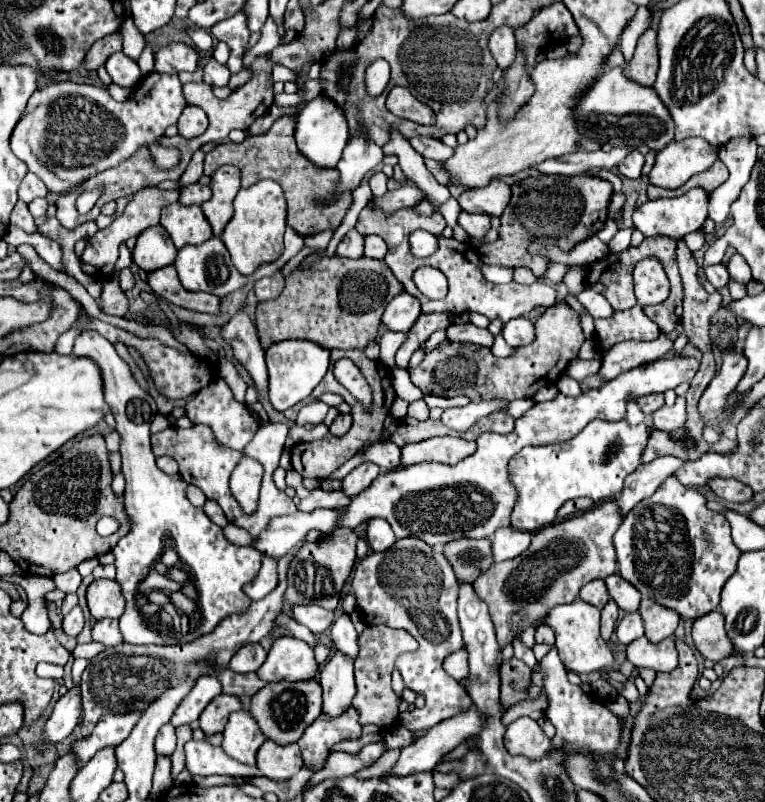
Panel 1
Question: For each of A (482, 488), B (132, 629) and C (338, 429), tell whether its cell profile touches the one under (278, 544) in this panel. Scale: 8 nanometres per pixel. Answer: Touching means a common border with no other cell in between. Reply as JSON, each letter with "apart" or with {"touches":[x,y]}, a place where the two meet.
{"A":{"touches":[340,517]},"B":{"touches":[258,550]},"C":"apart"}

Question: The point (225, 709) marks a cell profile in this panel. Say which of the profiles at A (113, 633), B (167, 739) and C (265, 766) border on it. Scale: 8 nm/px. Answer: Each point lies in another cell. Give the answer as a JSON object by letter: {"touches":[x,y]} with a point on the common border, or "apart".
{"A":"apart","B":"apart","C":"apart"}

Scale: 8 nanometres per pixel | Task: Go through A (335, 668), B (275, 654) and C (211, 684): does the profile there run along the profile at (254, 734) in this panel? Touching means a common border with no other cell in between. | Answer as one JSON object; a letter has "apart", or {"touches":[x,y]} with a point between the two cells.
{"A":"apart","B":"apart","C":"apart"}

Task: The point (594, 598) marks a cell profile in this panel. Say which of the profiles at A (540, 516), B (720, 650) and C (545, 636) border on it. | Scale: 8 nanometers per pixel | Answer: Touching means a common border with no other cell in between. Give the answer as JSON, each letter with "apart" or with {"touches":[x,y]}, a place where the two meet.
{"A":"apart","B":"apart","C":"apart"}

